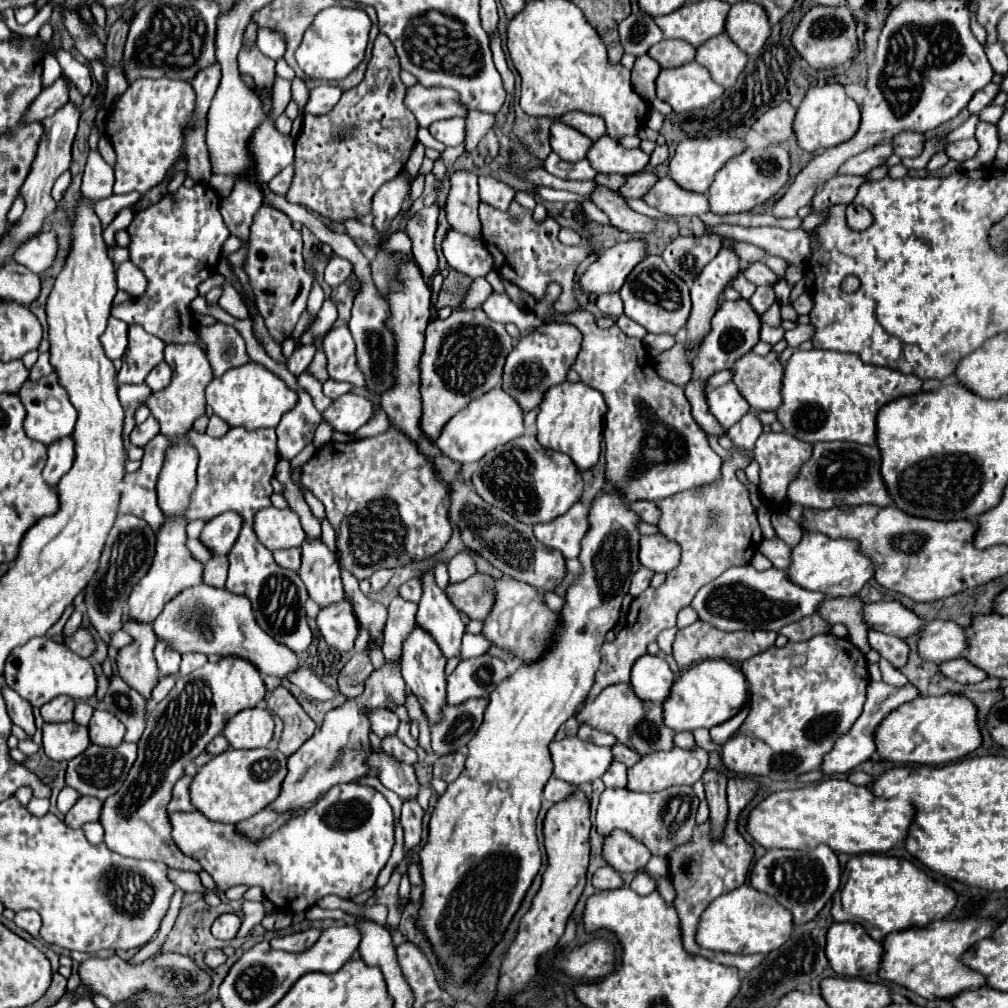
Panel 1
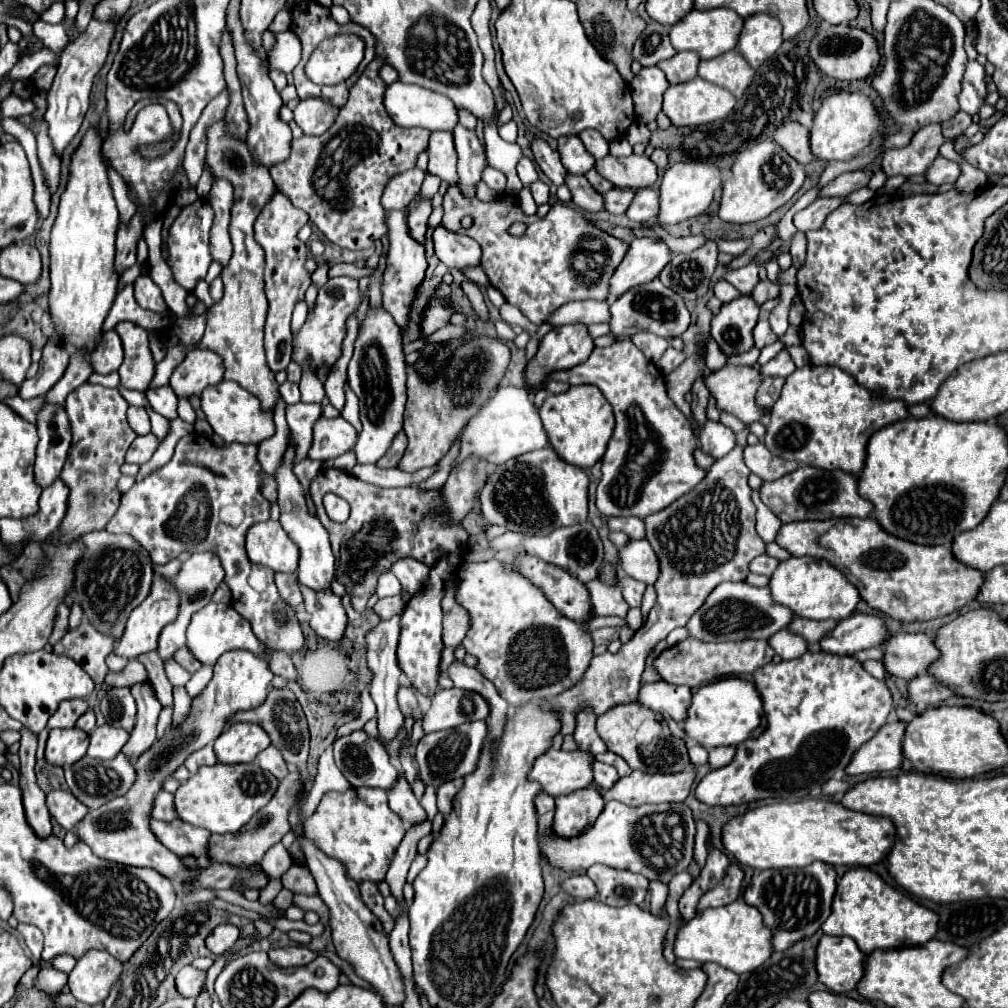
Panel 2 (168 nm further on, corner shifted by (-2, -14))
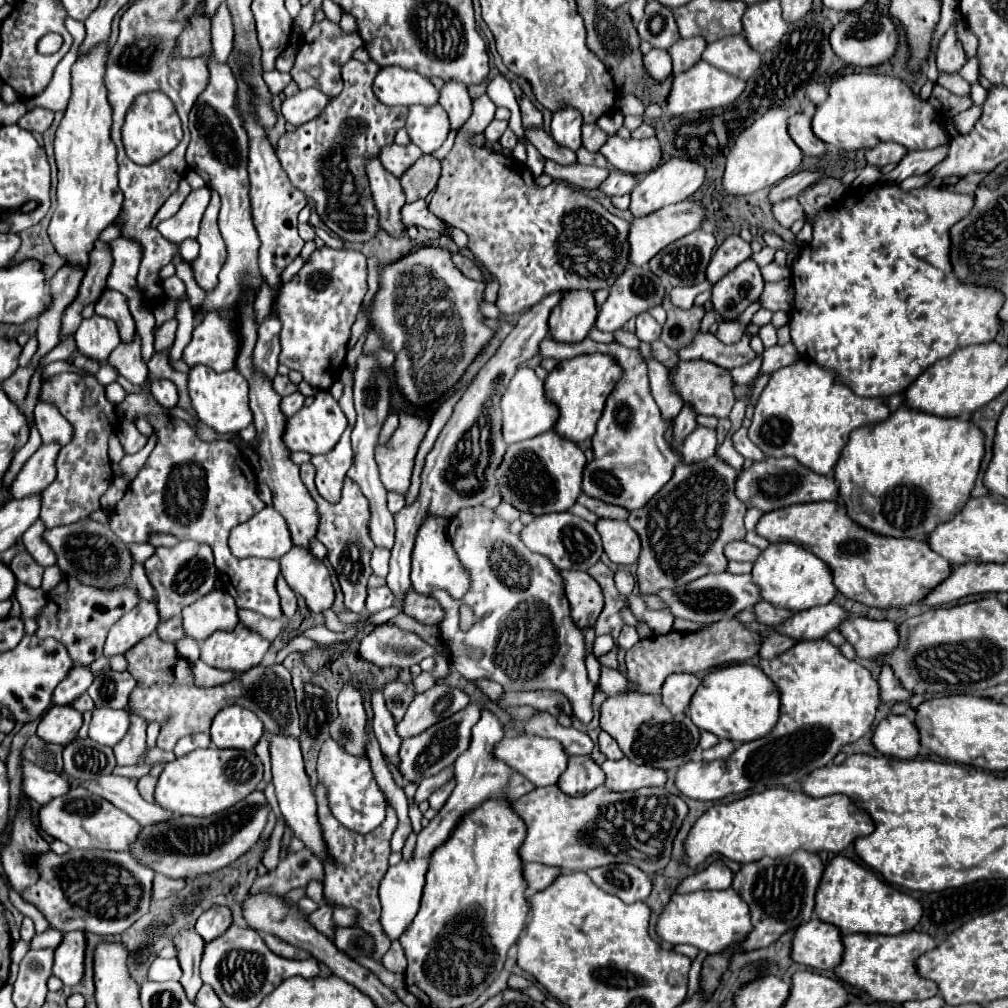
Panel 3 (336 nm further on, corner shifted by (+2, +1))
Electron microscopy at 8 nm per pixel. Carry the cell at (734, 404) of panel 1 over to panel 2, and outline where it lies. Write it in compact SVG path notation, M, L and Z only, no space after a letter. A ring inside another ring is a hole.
M721 421L705 423L701 429L701 449L705 453L711 453L715 459L725 457L735 447L735 433L731 427L723 425Z

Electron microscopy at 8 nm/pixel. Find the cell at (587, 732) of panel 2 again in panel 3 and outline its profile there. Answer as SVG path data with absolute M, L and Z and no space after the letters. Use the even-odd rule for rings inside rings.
M483 504L461 508L449 520L449 538L471 574L471 588L461 600L453 600L445 590L429 594L445 612L439 632L451 666L467 680L495 680L505 692L553 688L571 700L577 720L591 722L595 684L589 682L585 670L585 640L569 616L563 578L553 562L525 548L519 534L509 532L509 522ZM461 604L471 606L479 618L469 630L461 630L457 624ZM477 650L481 650L479 658L473 656Z

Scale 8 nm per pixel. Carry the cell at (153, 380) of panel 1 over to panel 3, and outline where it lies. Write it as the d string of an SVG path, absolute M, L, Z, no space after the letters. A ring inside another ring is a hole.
M155 380L155 382L151 384L151 396L153 396L163 408L173 408L173 406L177 406L177 400L179 400L175 384L169 382L169 380Z

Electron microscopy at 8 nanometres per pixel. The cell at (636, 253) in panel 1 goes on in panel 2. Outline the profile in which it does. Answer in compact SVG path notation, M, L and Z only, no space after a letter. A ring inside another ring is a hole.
M651 237L635 239L609 281L609 295L619 297L635 285L653 281L669 259L671 255L663 241Z

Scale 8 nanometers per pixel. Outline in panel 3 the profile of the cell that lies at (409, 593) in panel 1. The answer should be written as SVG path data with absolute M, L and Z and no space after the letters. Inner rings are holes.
M381 586L381 588L369 588L367 592L367 602L365 602L365 608L369 614L375 614L379 610L385 610L393 604L393 592L387 588L387 586Z

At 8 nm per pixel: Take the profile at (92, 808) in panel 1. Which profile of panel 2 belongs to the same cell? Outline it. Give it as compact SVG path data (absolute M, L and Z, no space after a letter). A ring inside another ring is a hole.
M51 791L47 795L47 807L55 821L67 831L77 827L77 823L89 813L89 809L69 791Z

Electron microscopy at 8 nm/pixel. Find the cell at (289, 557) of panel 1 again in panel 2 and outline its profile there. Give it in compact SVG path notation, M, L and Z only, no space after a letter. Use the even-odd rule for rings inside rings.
M275 573L275 583L277 583L277 589L281 593L281 597L293 605L293 607L299 607L299 603L303 601L303 595L301 595L301 589L299 589L299 583L297 583L297 575L295 573Z

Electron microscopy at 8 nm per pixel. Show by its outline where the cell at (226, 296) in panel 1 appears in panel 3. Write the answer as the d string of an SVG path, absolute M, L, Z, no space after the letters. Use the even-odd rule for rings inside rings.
M188 238L179 245L179 250L182 258L185 261L191 262L199 254L199 244L196 239Z

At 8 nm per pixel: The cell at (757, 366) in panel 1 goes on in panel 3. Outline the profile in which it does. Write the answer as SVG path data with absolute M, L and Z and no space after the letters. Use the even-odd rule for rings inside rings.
M679 360L679 364L669 372L675 392L681 396L683 404L689 404L697 414L713 414L717 418L727 418L733 404L733 378L725 368L719 368L705 360Z

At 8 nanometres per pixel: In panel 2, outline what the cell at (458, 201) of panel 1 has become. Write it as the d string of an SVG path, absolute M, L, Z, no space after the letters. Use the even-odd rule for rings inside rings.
M457 125L453 131L453 137L455 137L457 155L459 155L459 165L457 165L459 183L457 183L457 187L461 187L461 193L465 197L473 199L475 185L481 181L481 171L487 165L485 151L483 151L475 131L469 131L469 129Z

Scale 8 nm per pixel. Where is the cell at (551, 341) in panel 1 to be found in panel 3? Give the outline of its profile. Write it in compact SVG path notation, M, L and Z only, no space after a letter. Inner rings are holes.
M565 292L561 302L551 310L549 316L549 334L557 342L581 342L587 332L593 328L595 318L597 318L597 302L593 292Z

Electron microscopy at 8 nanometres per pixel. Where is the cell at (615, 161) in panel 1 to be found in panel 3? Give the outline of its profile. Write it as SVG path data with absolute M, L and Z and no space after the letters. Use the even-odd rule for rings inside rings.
M609 136L601 154L613 168L625 174L647 174L661 162L661 146L655 136L647 140L623 140L619 136Z

